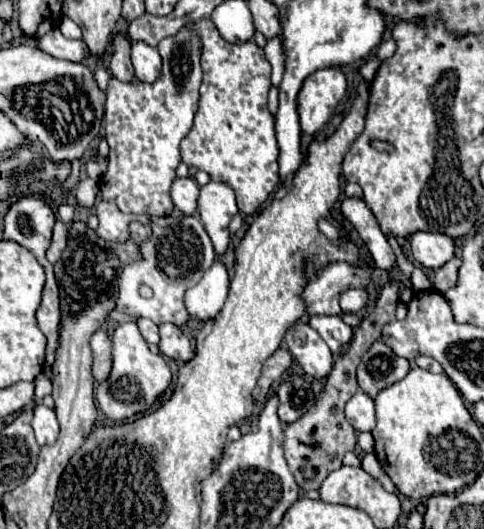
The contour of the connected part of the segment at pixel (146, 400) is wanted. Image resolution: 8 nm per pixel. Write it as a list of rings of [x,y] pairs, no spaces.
[[[134,323],[118,325],[112,341],[114,341],[114,347],[112,347],[114,365],[112,365],[110,377],[98,385],[96,401],[106,417],[110,417],[112,421],[124,421],[148,411],[156,403],[156,399],[170,387],[172,371],[162,355],[156,355],[148,349],[146,341],[138,331],[138,325]]]

